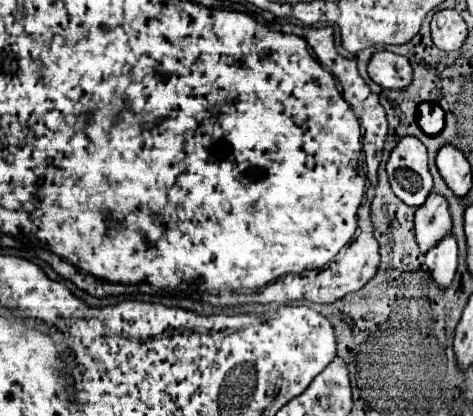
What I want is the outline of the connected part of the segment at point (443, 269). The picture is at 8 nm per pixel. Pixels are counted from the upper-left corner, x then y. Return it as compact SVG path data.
M451 234L425 254L425 266L439 290L447 290L447 286L451 286L457 268L457 242Z

